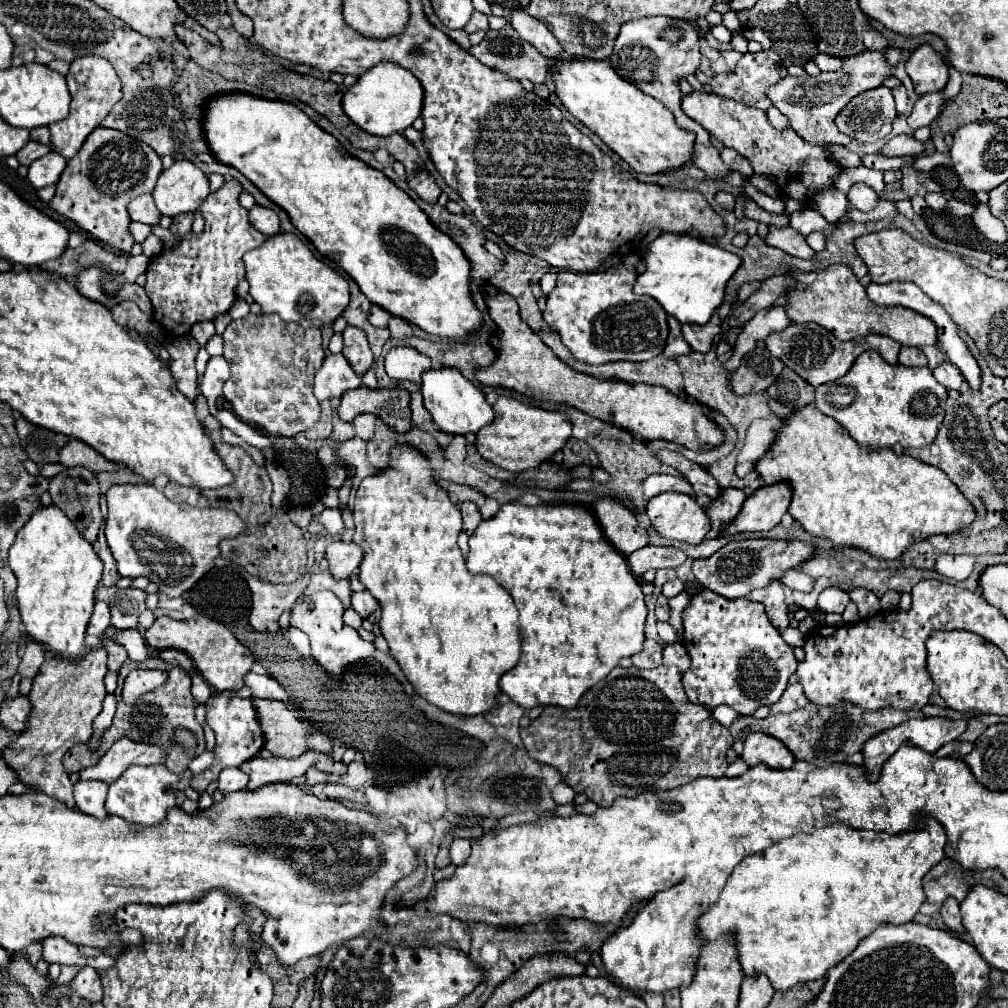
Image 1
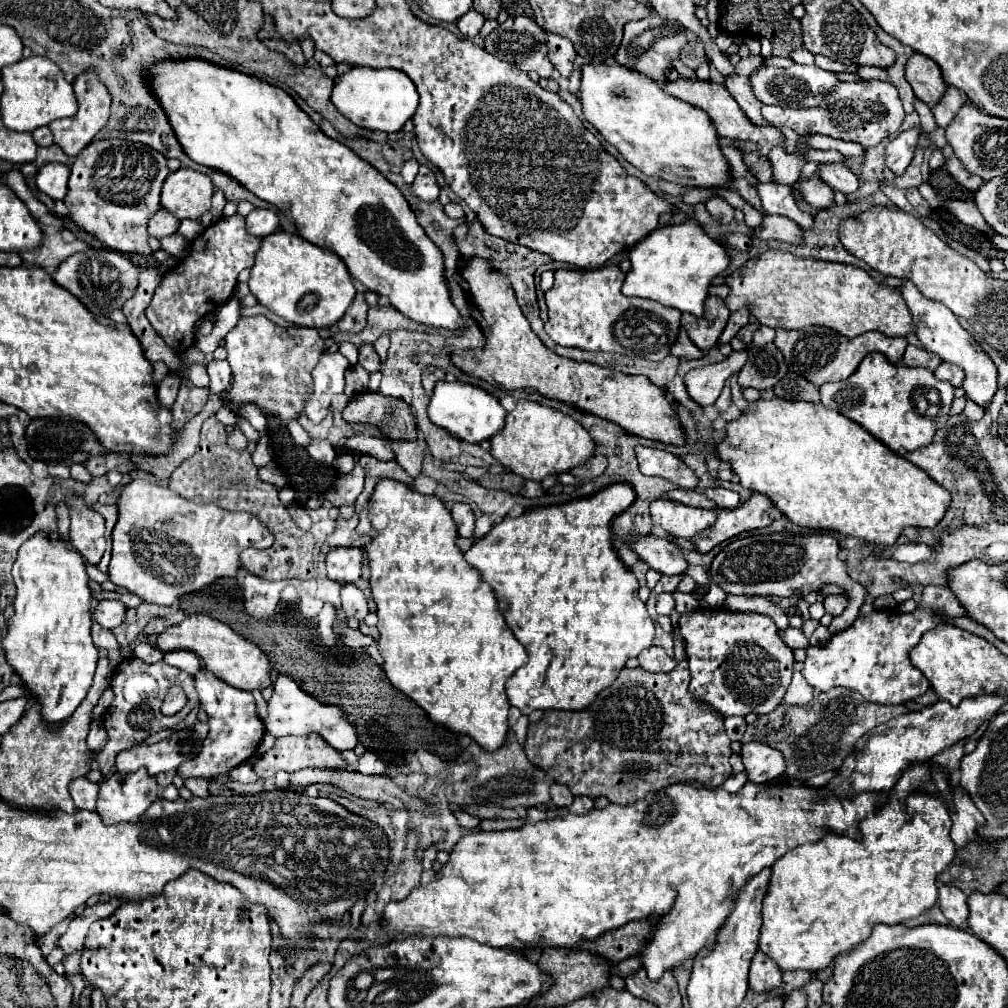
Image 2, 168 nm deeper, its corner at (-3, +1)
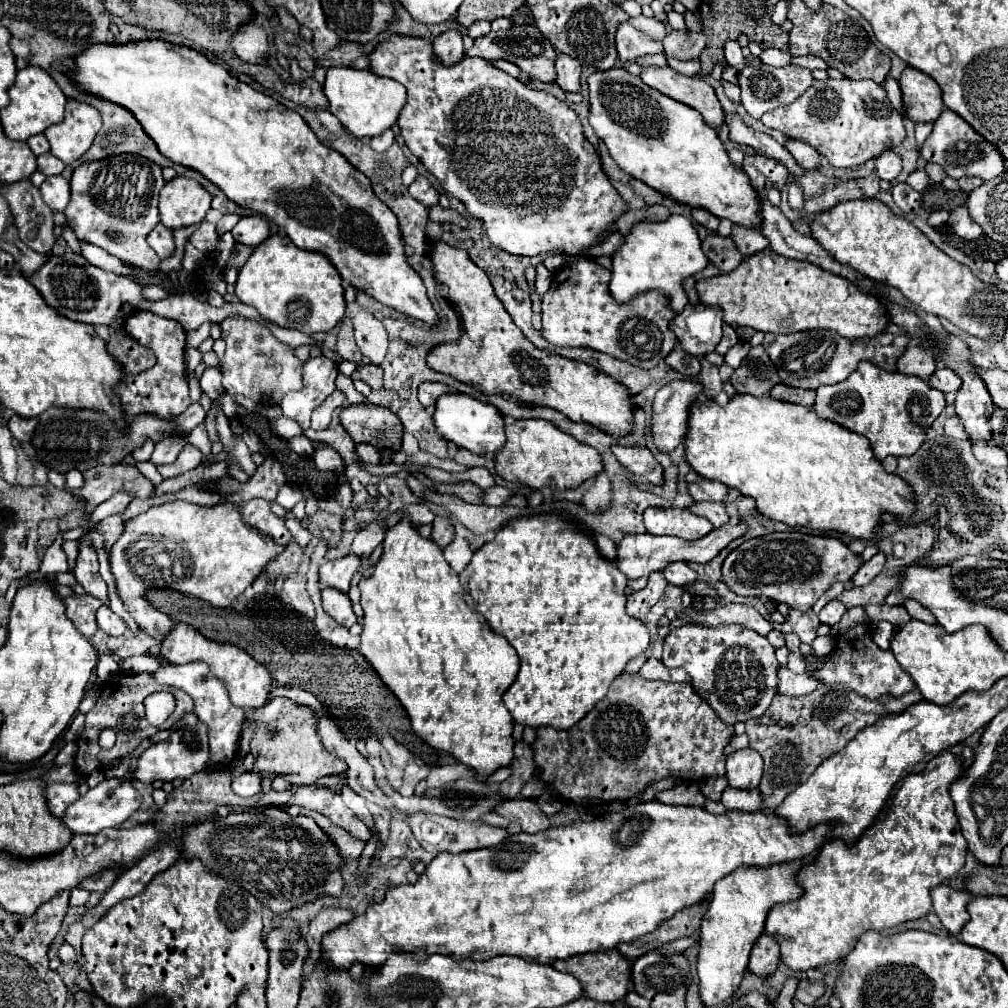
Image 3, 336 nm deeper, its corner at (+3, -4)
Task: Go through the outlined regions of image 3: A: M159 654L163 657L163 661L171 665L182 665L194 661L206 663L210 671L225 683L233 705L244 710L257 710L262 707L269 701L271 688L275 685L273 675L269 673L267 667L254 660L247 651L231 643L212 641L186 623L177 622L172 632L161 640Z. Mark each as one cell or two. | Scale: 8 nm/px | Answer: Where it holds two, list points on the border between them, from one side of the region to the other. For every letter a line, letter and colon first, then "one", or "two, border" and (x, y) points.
A: one

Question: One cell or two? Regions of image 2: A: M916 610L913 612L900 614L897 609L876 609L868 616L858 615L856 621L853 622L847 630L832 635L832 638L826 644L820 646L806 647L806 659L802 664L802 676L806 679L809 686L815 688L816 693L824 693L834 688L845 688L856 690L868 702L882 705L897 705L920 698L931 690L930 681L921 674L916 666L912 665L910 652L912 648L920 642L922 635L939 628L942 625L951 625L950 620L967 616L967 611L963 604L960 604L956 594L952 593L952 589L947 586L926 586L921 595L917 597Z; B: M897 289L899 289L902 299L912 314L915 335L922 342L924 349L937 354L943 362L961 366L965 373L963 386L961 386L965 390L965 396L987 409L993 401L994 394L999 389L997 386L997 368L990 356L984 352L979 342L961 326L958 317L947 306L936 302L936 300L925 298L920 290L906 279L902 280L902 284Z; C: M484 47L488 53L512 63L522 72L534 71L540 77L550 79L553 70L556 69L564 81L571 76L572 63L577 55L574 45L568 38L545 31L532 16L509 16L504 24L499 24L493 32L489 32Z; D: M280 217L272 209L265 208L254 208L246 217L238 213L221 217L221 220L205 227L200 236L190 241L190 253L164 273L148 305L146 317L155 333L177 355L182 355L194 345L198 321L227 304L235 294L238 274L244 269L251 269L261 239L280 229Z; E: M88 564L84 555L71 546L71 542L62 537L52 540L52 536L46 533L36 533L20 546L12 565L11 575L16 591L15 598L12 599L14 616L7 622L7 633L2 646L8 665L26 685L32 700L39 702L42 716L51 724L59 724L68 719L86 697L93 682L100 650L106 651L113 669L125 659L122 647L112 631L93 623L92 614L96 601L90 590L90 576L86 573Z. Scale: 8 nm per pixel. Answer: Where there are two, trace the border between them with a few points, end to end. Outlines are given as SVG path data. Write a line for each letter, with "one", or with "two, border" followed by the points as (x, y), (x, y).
A: one
B: one
C: two, border (545, 31), (546, 54), (549, 62), (555, 68)
D: two, border (246, 217), (245, 229), (249, 233), (261, 238)
E: two, border (93, 623), (90, 627), (90, 637), (93, 645), (99, 650)

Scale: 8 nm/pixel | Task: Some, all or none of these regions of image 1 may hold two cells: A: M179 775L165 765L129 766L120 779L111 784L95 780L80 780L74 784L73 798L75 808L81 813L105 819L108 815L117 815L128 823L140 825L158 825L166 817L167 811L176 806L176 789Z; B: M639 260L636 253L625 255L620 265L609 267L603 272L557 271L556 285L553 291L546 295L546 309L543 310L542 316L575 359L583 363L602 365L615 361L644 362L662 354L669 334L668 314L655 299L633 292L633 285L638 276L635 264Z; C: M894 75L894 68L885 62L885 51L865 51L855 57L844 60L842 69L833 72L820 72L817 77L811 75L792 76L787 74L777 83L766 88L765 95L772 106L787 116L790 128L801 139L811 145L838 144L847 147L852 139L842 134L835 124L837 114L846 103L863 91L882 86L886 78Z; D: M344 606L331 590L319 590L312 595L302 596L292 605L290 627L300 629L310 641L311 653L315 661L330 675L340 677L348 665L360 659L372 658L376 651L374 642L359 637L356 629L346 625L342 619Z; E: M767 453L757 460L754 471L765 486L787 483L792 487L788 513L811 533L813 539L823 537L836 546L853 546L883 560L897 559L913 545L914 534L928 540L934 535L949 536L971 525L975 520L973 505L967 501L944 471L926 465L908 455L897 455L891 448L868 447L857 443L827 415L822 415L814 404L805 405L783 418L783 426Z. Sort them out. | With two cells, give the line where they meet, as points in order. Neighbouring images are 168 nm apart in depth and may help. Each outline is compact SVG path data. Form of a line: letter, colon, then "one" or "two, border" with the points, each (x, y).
A: two, border (109, 784), (105, 791), (104, 799), (104, 808), (109, 814)
B: one
C: one
D: one
E: one

